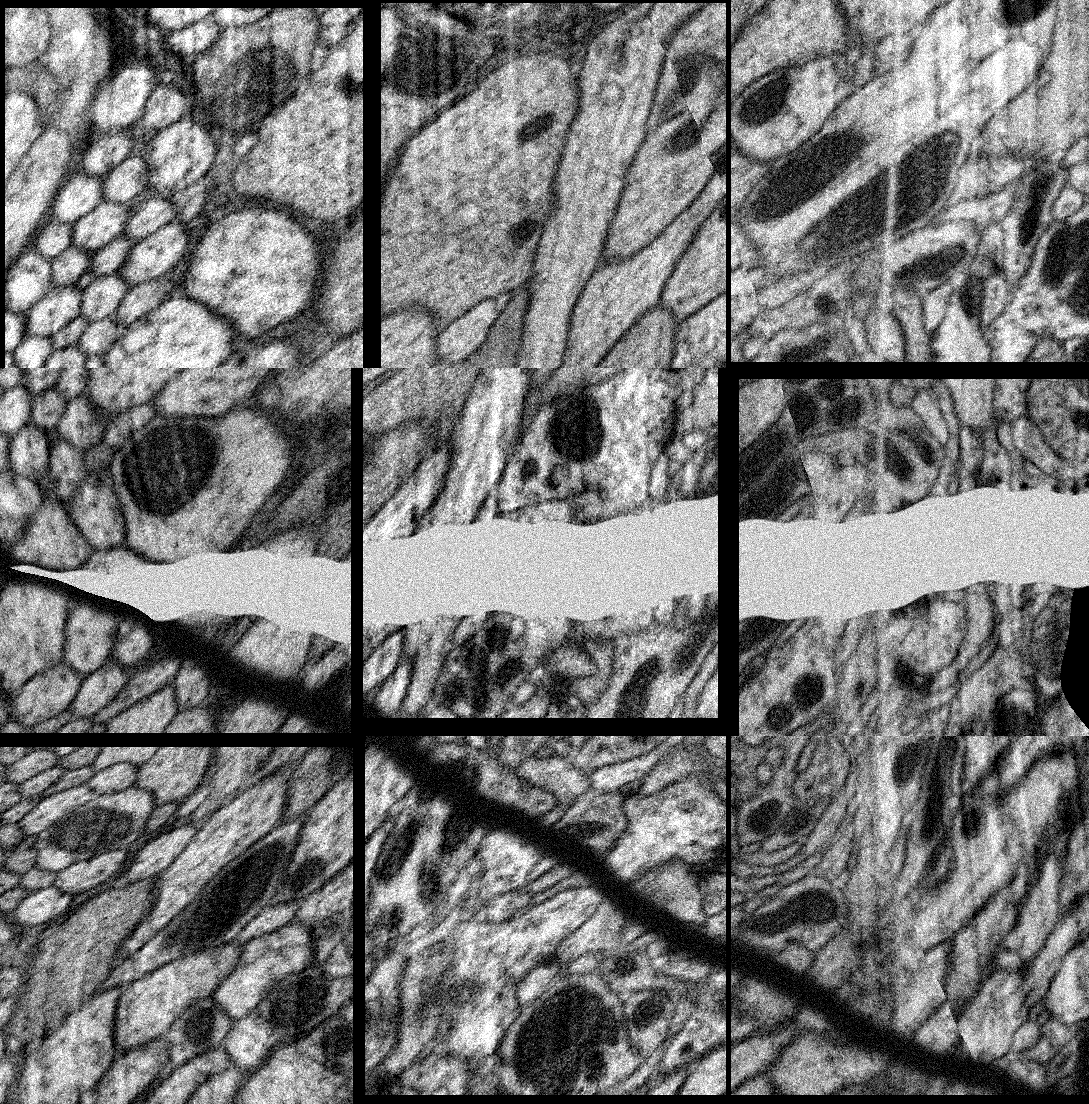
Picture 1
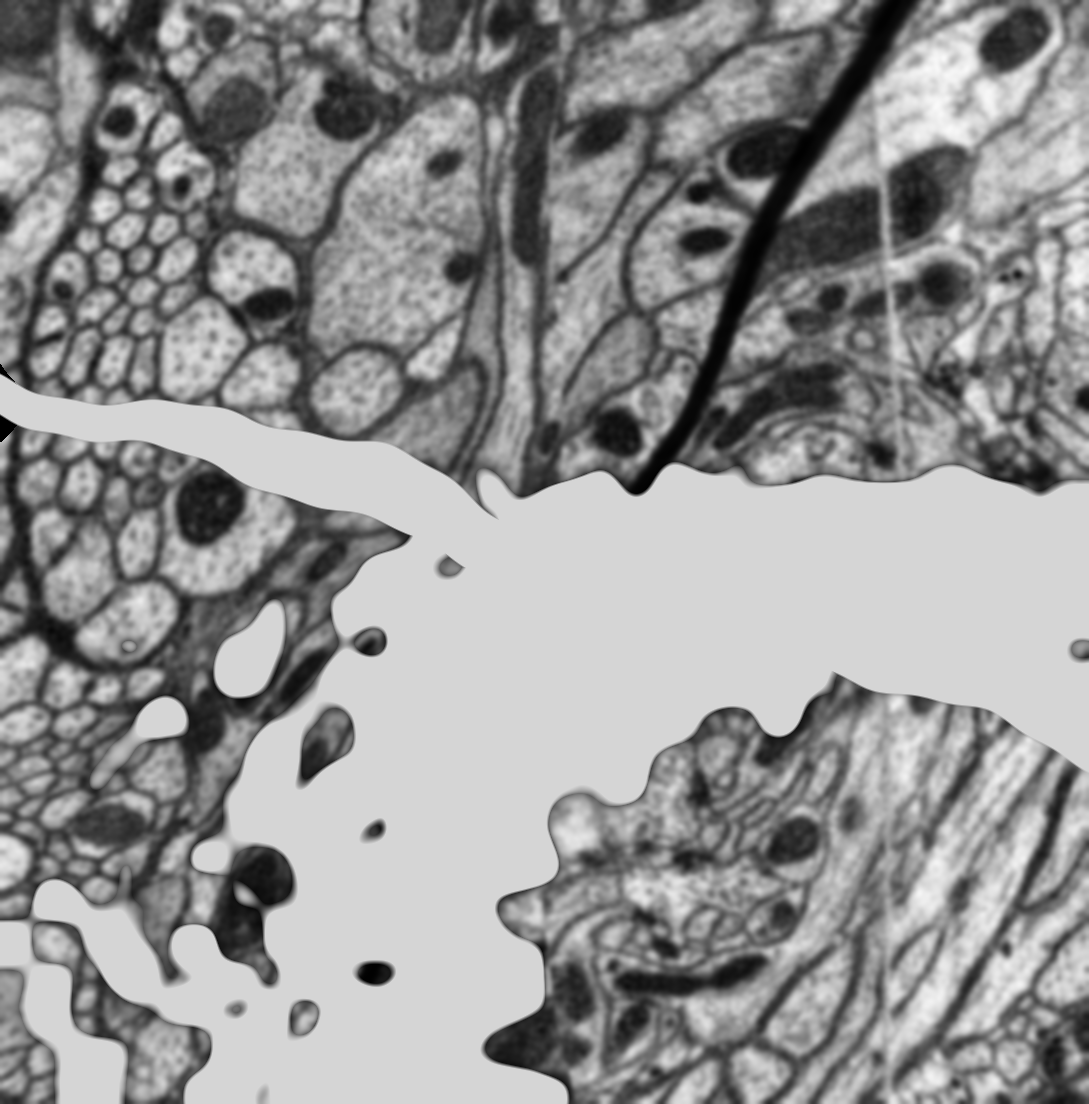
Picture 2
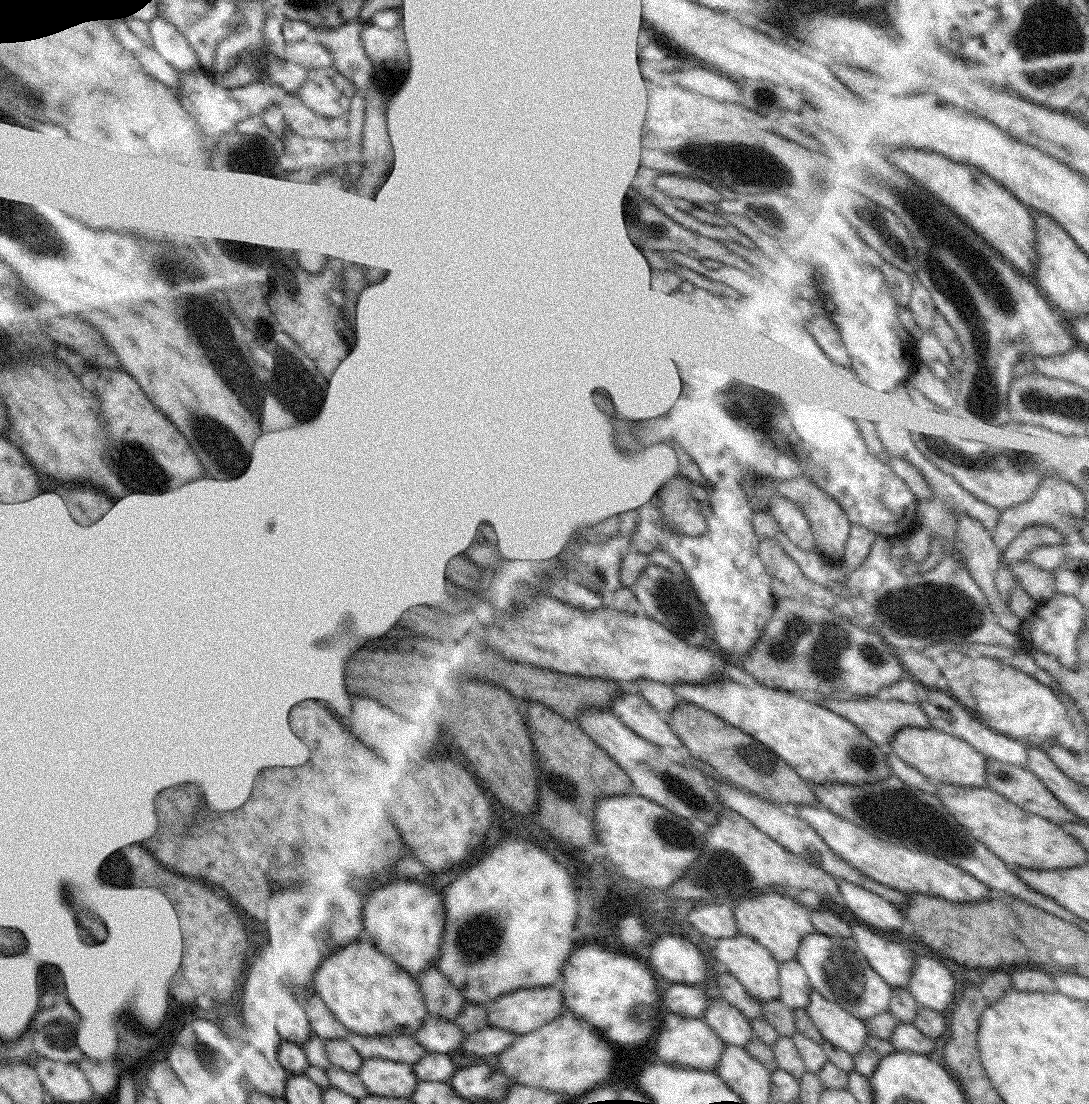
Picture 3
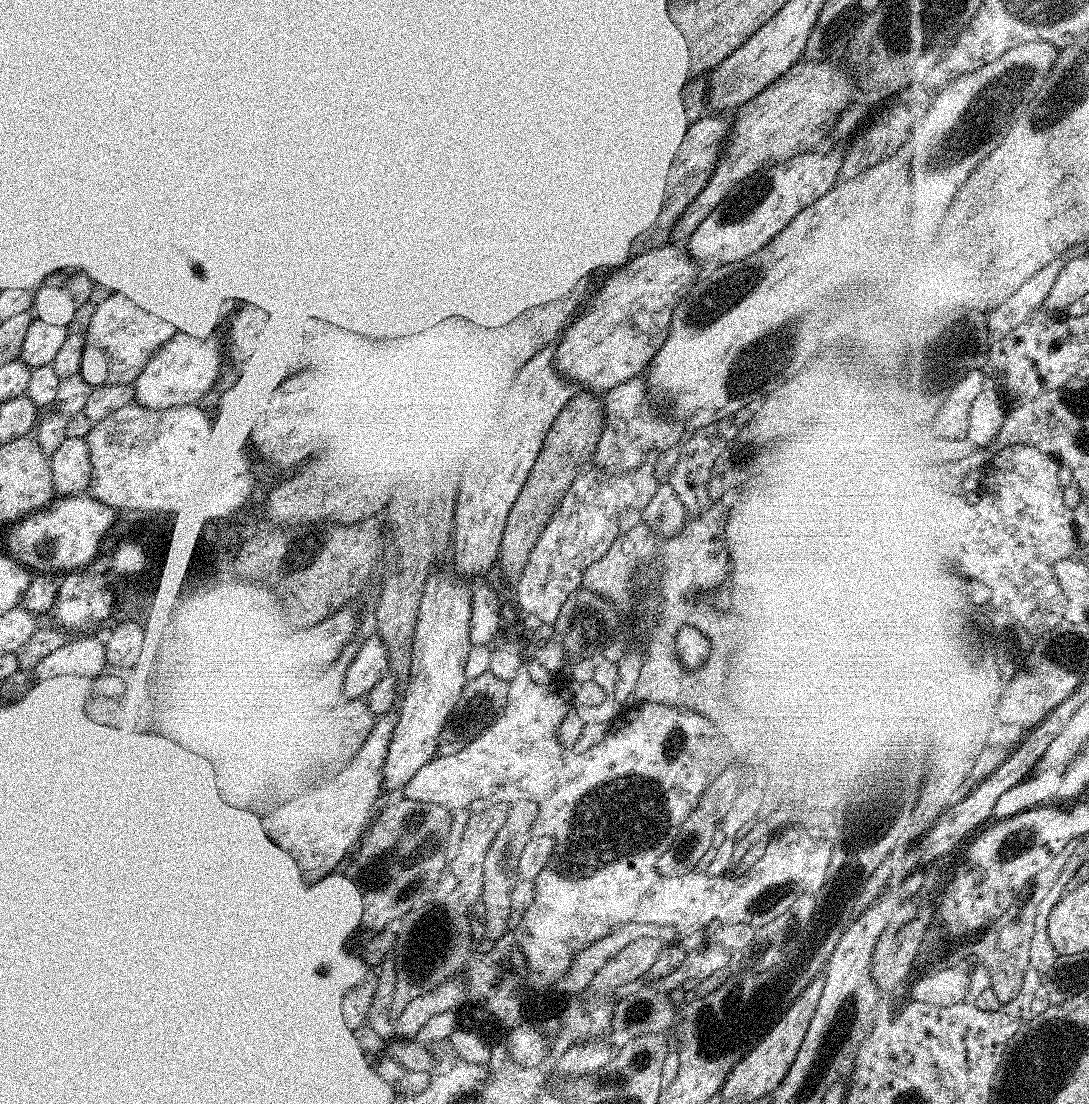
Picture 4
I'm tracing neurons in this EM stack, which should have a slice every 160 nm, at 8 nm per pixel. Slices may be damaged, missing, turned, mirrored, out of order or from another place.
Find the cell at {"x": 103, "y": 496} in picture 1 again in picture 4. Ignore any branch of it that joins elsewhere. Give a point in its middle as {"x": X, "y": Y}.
{"x": 70, "y": 466}

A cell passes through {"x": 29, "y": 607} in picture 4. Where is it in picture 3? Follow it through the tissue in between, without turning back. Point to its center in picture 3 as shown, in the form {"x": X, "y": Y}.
{"x": 688, "y": 1000}

